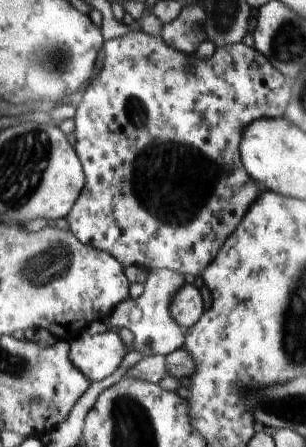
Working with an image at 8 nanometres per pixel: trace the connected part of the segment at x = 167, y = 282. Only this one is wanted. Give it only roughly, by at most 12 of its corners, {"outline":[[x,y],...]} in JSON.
{"outline":[[148,272],[140,298],[120,302],[108,324],[134,334],[144,356],[180,350],[184,334],[170,316],[184,278]]}

